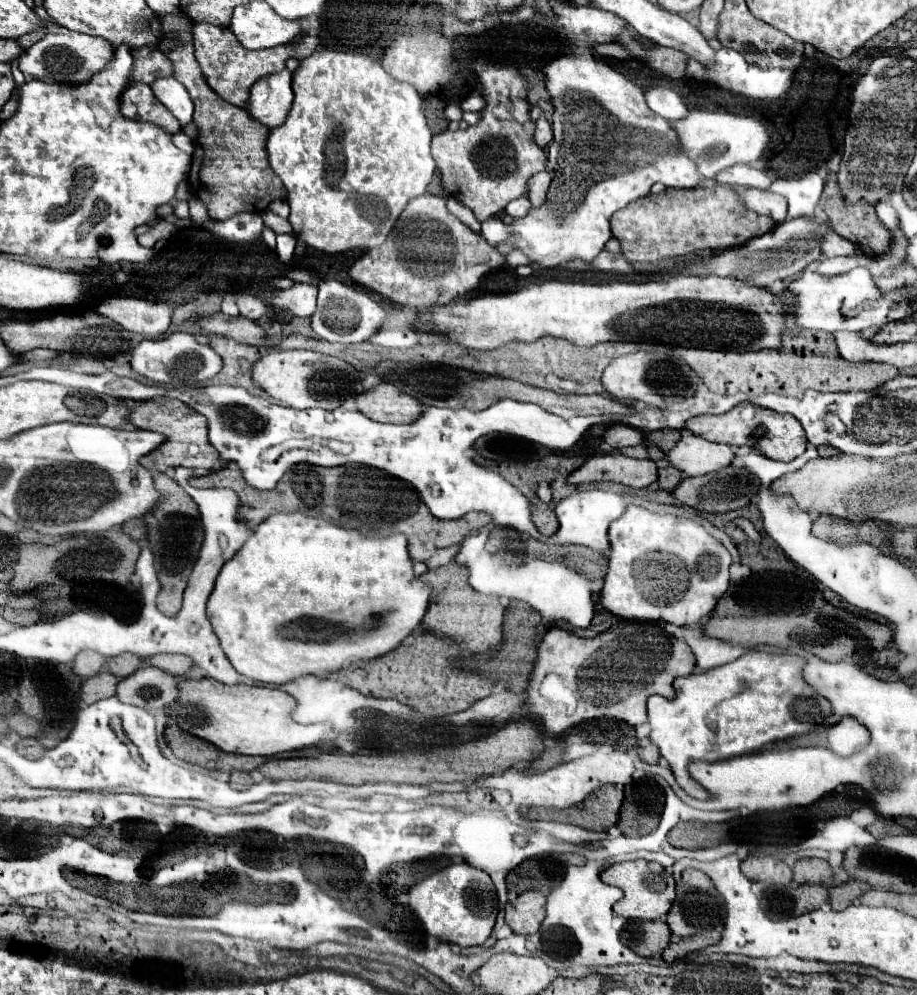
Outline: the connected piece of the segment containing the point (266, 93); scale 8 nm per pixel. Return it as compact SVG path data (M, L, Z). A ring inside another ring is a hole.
M284 69L262 77L254 83L250 93L246 111L270 129L282 125L292 107L292 71Z

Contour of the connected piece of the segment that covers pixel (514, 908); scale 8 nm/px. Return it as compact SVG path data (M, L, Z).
M524 891L522 895L518 895L514 903L506 905L506 923L512 927L514 933L536 933L544 919L544 911L546 911L546 897L540 891Z

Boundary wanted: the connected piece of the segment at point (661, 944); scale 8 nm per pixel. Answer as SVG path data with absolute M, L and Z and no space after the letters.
M644 921L642 929L644 929L642 943L648 949L652 949L654 953L662 953L668 947L672 933L670 933L670 929L666 927L664 921Z

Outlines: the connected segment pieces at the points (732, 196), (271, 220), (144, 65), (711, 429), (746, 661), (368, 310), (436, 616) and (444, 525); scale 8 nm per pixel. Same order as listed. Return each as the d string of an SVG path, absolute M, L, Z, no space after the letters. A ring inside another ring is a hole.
M728 185L708 189L666 189L660 195L646 195L632 201L610 219L612 237L622 245L624 257L630 263L654 263L660 259L676 259L702 249L730 249L760 237L774 229L770 217L746 211L736 191Z
M264 211L262 219L264 219L264 225L270 227L276 235L280 235L280 233L292 233L292 225L288 223L288 219L282 219L282 217L274 215L272 211Z
M138 49L136 51L136 65L134 65L134 81L152 83L162 77L172 77L172 61L160 49Z
M748 401L736 405L734 409L730 409L728 413L722 413L722 415L692 417L686 423L686 429L690 429L694 435L700 435L700 437L716 441L716 443L748 445L748 447L760 451L762 455L766 455L770 459L778 459L778 461L796 459L798 455L802 455L806 451L806 445L808 445L808 441L804 437L804 429L794 415L764 409L764 407L758 407Z
M748 651L734 663L718 667L718 671L710 669L706 673L692 673L688 677L676 677L674 689L676 697L672 701L652 695L648 699L648 723L652 727L650 739L660 749L660 755L670 763L670 769L678 781L678 785L696 799L710 799L710 793L688 773L688 765L698 759L732 759L742 757L758 751L758 699L770 699L770 703L786 703L786 691L802 703L802 711L806 711L806 703L810 703L810 695L814 695L814 689L804 681L802 669L806 665L806 659L796 653L766 653L766 651ZM710 741L718 743L718 751L708 751Z
M336 279L320 281L318 287L320 287L318 309L312 315L312 329L320 339L326 339L330 343L344 343L344 345L362 343L368 341L372 335L376 335L384 325L384 321L390 317L390 313L374 299L370 299L366 293L358 293Z
M452 561L444 567L428 569L420 579L426 579L426 583L434 587L432 603L426 611L426 619L422 621L426 629L466 645L472 653L486 653L502 641L502 623L506 607L502 605L500 597L474 591L468 583L468 569L464 565Z
M344 465L342 479L338 479L338 509L346 515L338 523L348 529L358 529L362 533L376 535L392 535L404 533L408 537L408 551L414 561L428 561L438 549L462 543L464 537L482 529L492 521L488 513L468 513L458 521L440 521L432 517L426 503L420 499L418 491L406 481L384 475L378 469L360 467L360 465Z

